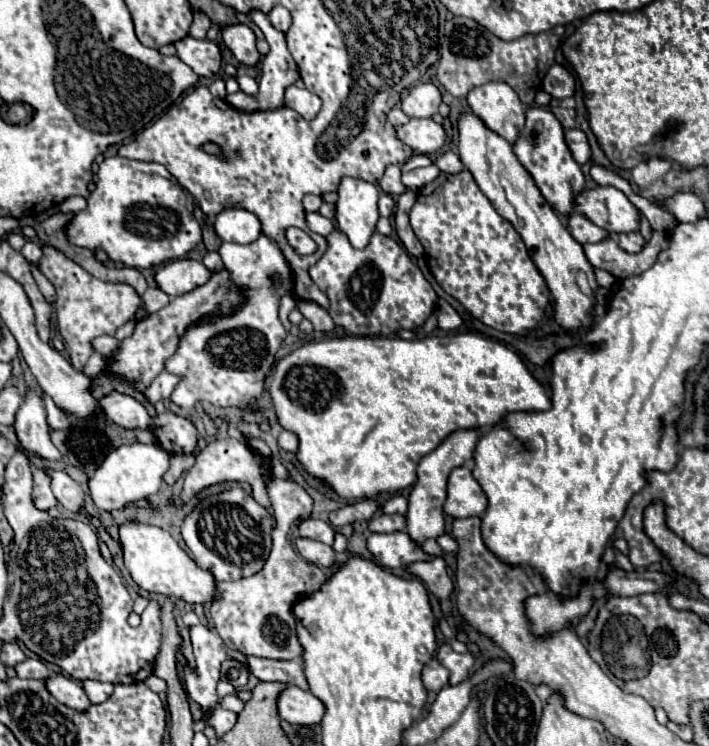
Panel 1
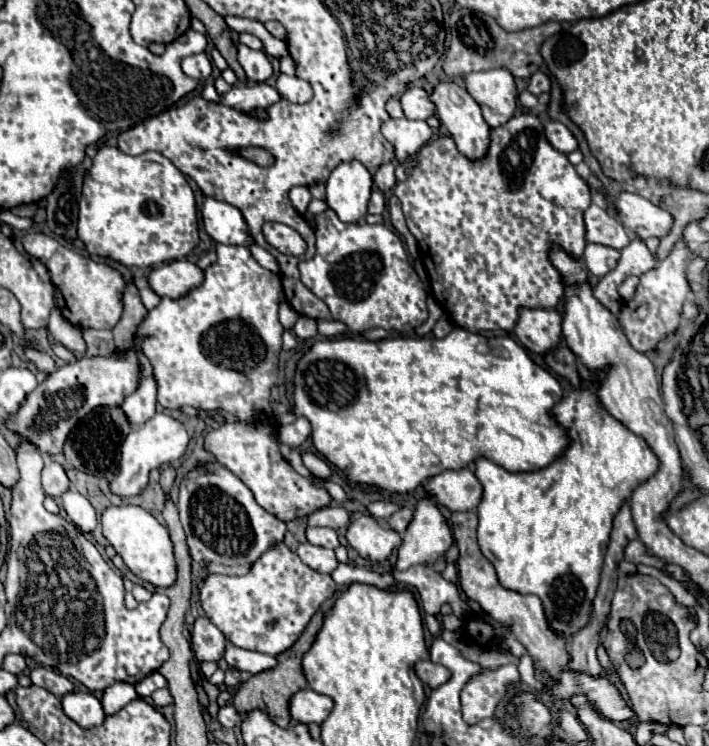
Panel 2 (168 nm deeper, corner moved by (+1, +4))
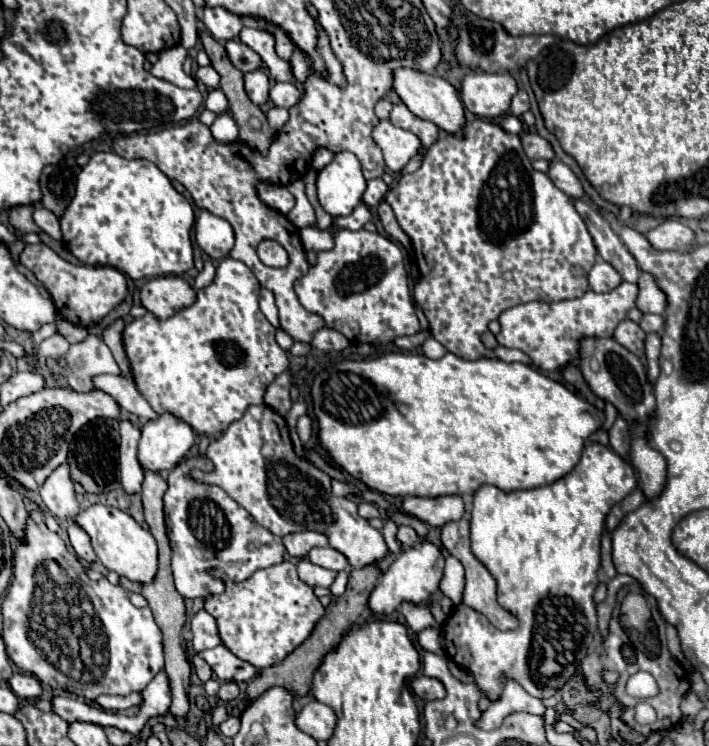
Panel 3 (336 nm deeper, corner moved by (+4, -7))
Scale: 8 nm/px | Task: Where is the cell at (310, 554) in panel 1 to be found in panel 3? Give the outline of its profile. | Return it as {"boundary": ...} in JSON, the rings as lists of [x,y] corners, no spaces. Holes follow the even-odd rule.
{"boundary":[[[301,558],[299,564],[297,564],[297,572],[299,572],[299,578],[309,584],[311,588],[315,586],[325,586],[329,588],[337,576],[337,572],[333,570],[327,570],[327,568],[321,568],[317,564],[313,564],[309,558]]]}

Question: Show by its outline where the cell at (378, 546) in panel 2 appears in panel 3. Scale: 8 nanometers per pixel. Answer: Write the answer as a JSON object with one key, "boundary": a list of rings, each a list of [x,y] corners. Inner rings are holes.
{"boundary":[[[265,404],[249,406],[241,420],[233,422],[219,440],[209,444],[205,456],[213,462],[213,472],[199,474],[199,478],[225,488],[271,534],[283,538],[303,530],[325,532],[329,546],[339,550],[353,568],[377,564],[387,556],[383,534],[357,514],[357,502],[333,496],[331,478],[295,454],[287,424],[273,408]],[[265,446],[273,448],[269,460],[263,456]]]}

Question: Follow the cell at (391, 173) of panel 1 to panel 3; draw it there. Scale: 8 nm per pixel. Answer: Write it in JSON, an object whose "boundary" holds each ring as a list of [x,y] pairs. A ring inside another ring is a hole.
{"boundary":[[[375,178],[375,180],[369,180],[367,182],[367,190],[365,190],[365,194],[363,194],[363,202],[367,204],[367,206],[379,206],[379,202],[385,198],[385,194],[387,194],[387,190],[389,190],[389,186],[381,180],[381,178]]]}

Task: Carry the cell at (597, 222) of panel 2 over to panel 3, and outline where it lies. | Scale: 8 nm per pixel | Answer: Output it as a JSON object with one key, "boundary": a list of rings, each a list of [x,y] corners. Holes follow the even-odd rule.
{"boundary":[[[575,200],[575,208],[579,216],[585,220],[585,226],[595,242],[597,254],[605,262],[609,262],[621,274],[621,278],[629,282],[637,282],[637,276],[639,276],[637,260],[633,258],[631,252],[627,252],[625,244],[621,242],[617,232],[611,228],[611,224],[607,220],[601,220],[601,216],[597,216],[597,212],[593,212],[593,208],[589,208],[589,204],[581,200]]]}

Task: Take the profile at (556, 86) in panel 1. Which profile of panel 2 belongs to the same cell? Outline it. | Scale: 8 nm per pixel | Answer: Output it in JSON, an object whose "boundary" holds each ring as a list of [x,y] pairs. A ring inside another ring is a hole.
{"boundary":[[[534,73],[534,75],[530,77],[526,89],[528,89],[532,95],[540,95],[540,93],[544,93],[544,91],[550,89],[550,81],[548,81],[548,77],[546,77],[544,73]]]}

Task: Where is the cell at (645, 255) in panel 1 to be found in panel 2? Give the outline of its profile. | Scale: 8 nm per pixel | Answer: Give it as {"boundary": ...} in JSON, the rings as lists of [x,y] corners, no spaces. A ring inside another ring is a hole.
{"boundary":[[[590,243],[584,249],[584,263],[586,263],[590,275],[594,275],[594,277],[604,277],[606,273],[610,273],[616,267],[618,259],[620,259],[620,251],[616,251],[612,247]]]}

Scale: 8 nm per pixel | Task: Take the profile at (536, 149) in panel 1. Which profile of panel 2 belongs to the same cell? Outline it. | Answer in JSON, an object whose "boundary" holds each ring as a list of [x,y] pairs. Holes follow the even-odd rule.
{"boundary":[[[522,113],[512,117],[508,123],[490,129],[490,147],[488,153],[480,159],[480,161],[470,161],[466,159],[454,139],[450,135],[446,137],[438,137],[434,141],[430,141],[428,145],[424,145],[418,155],[416,155],[416,165],[410,169],[406,181],[396,183],[394,187],[394,195],[400,199],[408,229],[414,233],[418,247],[420,247],[420,255],[422,255],[422,263],[428,269],[428,277],[430,277],[430,285],[432,285],[432,293],[436,295],[438,305],[442,307],[442,311],[446,313],[448,319],[452,319],[452,323],[460,329],[468,329],[470,333],[480,333],[480,331],[488,331],[488,329],[504,329],[504,331],[512,331],[518,319],[518,309],[520,307],[542,307],[542,309],[554,309],[562,297],[564,297],[564,279],[560,277],[560,271],[552,265],[550,261],[550,249],[554,245],[558,245],[560,249],[564,249],[572,259],[576,261],[584,261],[584,245],[586,245],[586,229],[584,229],[584,211],[588,209],[588,205],[592,203],[592,197],[588,193],[586,183],[580,179],[580,175],[574,171],[574,167],[568,163],[566,155],[556,151],[544,137],[544,127],[540,123],[538,117],[530,115],[530,113]]]}

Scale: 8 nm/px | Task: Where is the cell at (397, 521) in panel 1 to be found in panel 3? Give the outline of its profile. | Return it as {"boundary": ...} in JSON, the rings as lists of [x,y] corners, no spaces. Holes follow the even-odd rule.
{"boundary":[[[399,526],[399,530],[397,530],[397,540],[399,540],[403,546],[413,546],[415,542],[419,542],[419,536],[417,536],[417,532],[415,532],[411,526]]]}

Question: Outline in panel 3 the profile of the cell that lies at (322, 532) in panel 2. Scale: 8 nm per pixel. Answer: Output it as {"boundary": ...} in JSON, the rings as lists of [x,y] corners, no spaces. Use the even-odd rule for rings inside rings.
{"boundary":[[[331,546],[313,548],[313,550],[309,552],[309,560],[311,560],[313,564],[317,564],[317,566],[323,566],[323,568],[329,568],[329,570],[335,570],[335,572],[349,568],[345,556],[343,556],[341,552],[337,552],[337,550],[333,550]]]}

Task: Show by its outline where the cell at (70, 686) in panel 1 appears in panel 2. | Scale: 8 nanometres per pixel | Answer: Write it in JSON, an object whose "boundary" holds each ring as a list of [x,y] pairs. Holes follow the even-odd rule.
{"boundary":[[[82,691],[68,693],[62,697],[62,705],[64,705],[64,713],[72,721],[76,721],[82,729],[92,729],[104,723],[106,713],[102,711],[100,701],[90,693],[82,693]]]}

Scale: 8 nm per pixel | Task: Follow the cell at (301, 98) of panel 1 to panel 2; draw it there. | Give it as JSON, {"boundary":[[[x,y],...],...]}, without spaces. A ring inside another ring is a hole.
{"boundary":[[[282,73],[276,79],[276,91],[282,99],[288,99],[292,103],[306,103],[312,99],[312,87],[306,81]]]}

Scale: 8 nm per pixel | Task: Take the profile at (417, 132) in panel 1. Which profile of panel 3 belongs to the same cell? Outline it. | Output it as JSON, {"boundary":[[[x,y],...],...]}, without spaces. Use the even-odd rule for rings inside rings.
{"boundary":[[[381,120],[373,128],[373,140],[383,150],[385,164],[391,172],[401,172],[421,146],[421,140],[413,132],[397,128],[389,120]]]}

